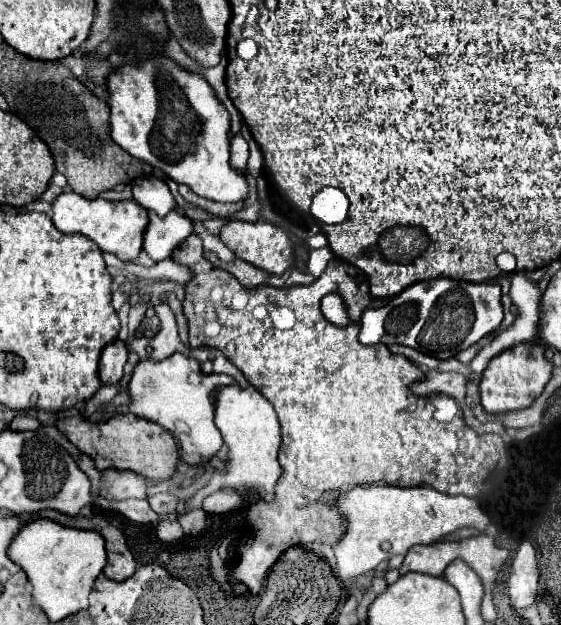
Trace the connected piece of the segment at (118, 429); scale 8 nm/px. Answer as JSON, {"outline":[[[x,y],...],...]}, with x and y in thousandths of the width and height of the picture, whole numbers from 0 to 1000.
{"outline":[[[146,662],[107,666],[100,685],[146,723],[168,736],[171,752],[235,752],[260,768],[303,765],[321,739],[321,717],[310,698],[285,678],[246,669],[242,662],[210,662],[178,675],[164,675]]]}

